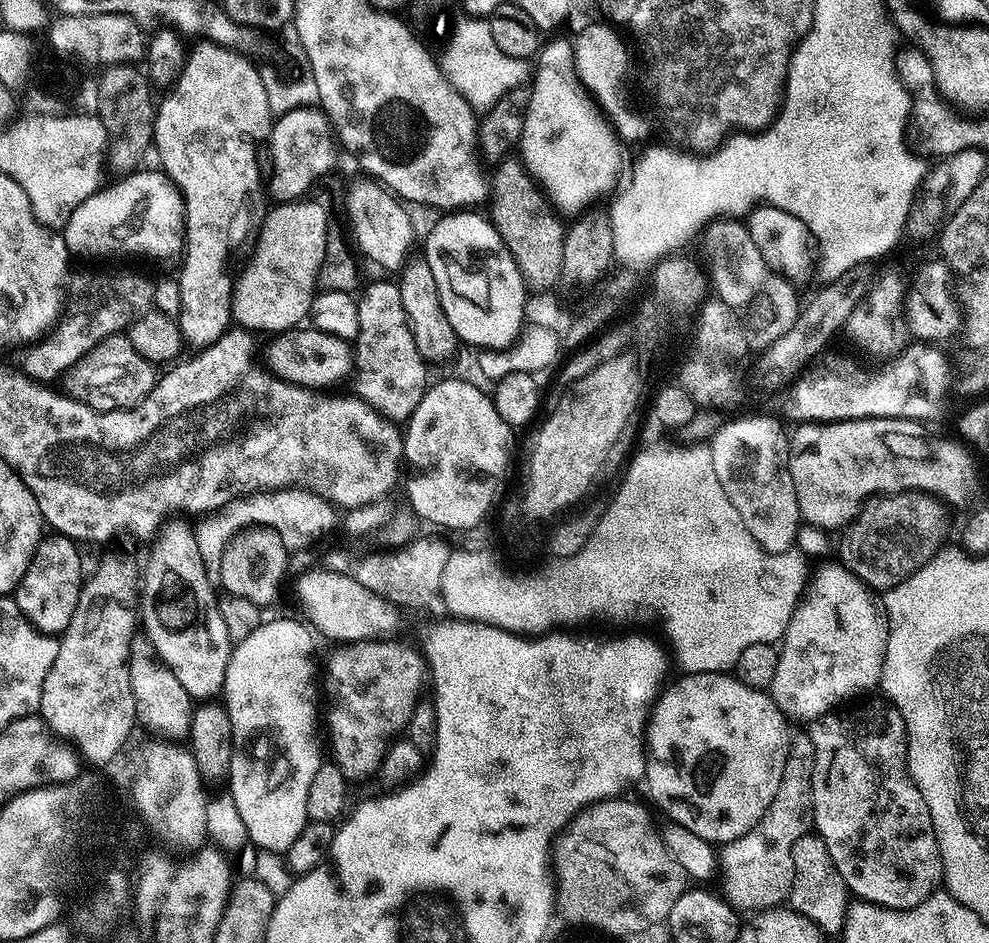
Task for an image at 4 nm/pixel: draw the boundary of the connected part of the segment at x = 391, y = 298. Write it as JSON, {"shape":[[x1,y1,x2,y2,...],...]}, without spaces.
{"shape":[[380,280,377,284,370,285,364,293,362,292,358,296,358,334,354,341,355,395,365,400,384,419,393,422,407,421,430,387,429,365,418,354,418,346,414,346,414,334,410,330,406,310,402,306,399,283,392,281,391,284,388,280]]}

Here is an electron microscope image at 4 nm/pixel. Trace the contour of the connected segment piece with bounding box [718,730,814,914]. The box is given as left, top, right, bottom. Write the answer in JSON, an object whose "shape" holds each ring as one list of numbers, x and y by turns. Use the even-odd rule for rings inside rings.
{"shape":[[793,731,788,745,788,761,774,802,751,832,723,845,719,853,718,876,724,879,723,891,730,897,733,905,741,909,744,907,748,914,783,905,791,897,794,882,794,842,799,836,805,835,804,824,813,823,813,766,814,742,810,742,807,731]]}

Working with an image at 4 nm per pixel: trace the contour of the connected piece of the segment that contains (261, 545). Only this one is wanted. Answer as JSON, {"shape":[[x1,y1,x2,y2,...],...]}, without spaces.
{"shape":[[244,526,241,529,241,532,240,529,233,531,232,537,222,550,222,562,218,573,219,587,224,587,223,591,229,596,250,598,250,602,267,606,280,596,280,582,288,568,290,549,272,528]]}

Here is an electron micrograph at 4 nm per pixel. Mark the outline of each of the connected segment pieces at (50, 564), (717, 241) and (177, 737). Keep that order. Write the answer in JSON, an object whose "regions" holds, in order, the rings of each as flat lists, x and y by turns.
{"regions":[[[48,534,34,550,34,558,16,588,14,599,22,614,38,632,61,634,70,625,78,604,80,588,86,577,82,574,81,549,68,536]],[[717,218,707,225,707,234,708,248,712,251,710,284,713,289,716,287,715,295,718,299,730,305,744,321,747,331,752,334,757,332,764,342,774,341,780,335,786,334,801,312,802,300,796,297,796,292,792,289,795,287,779,272,774,271,766,262,766,258,762,258,762,250,754,246,754,238,750,238,747,223,739,219]],[[136,638,129,650,130,687,134,694,136,719,139,727,149,728,153,737,164,742,180,742,185,739,192,725,194,701,186,694,182,682,160,661,160,655,146,638]]]}

